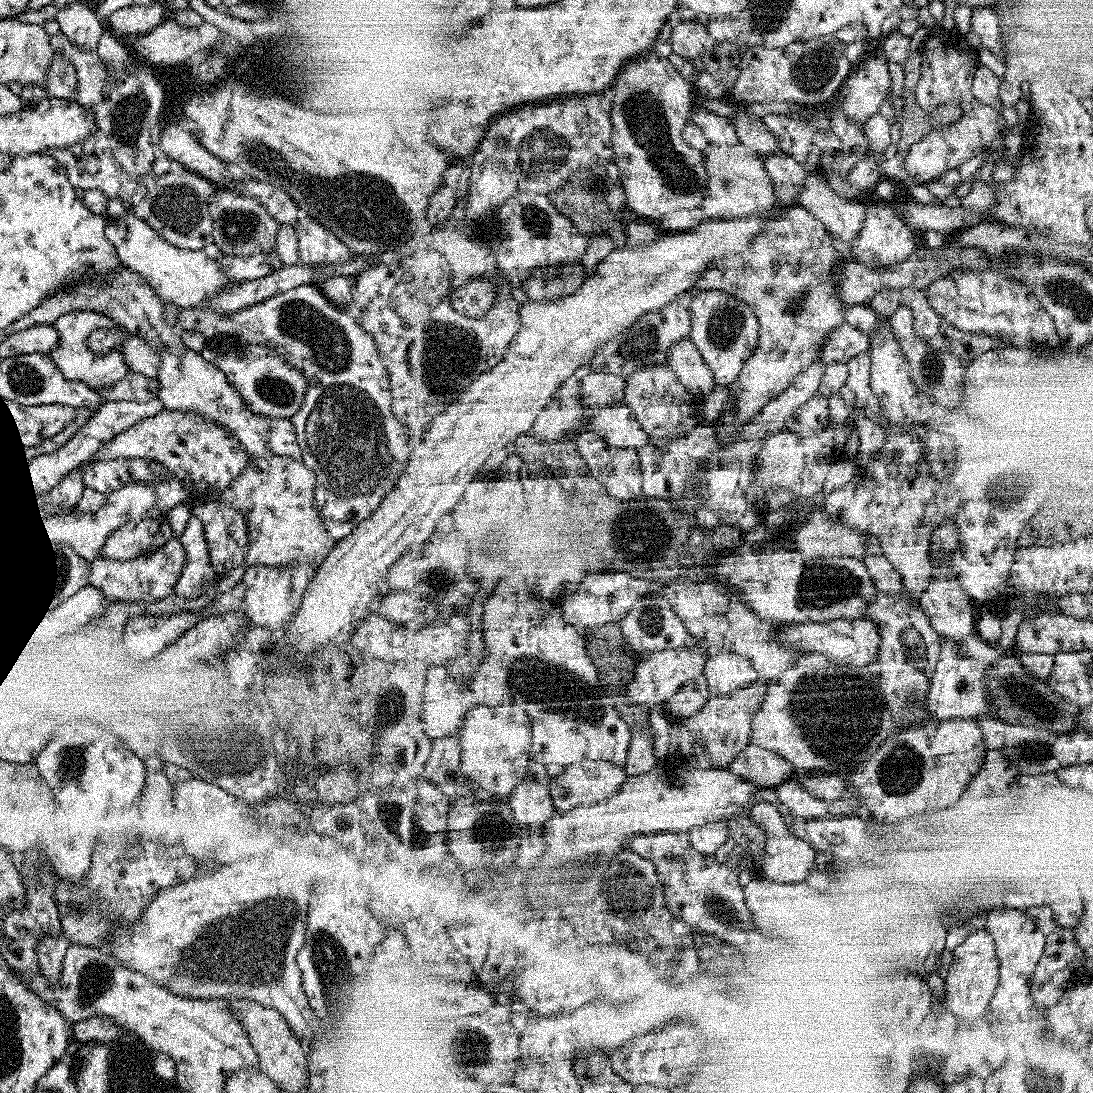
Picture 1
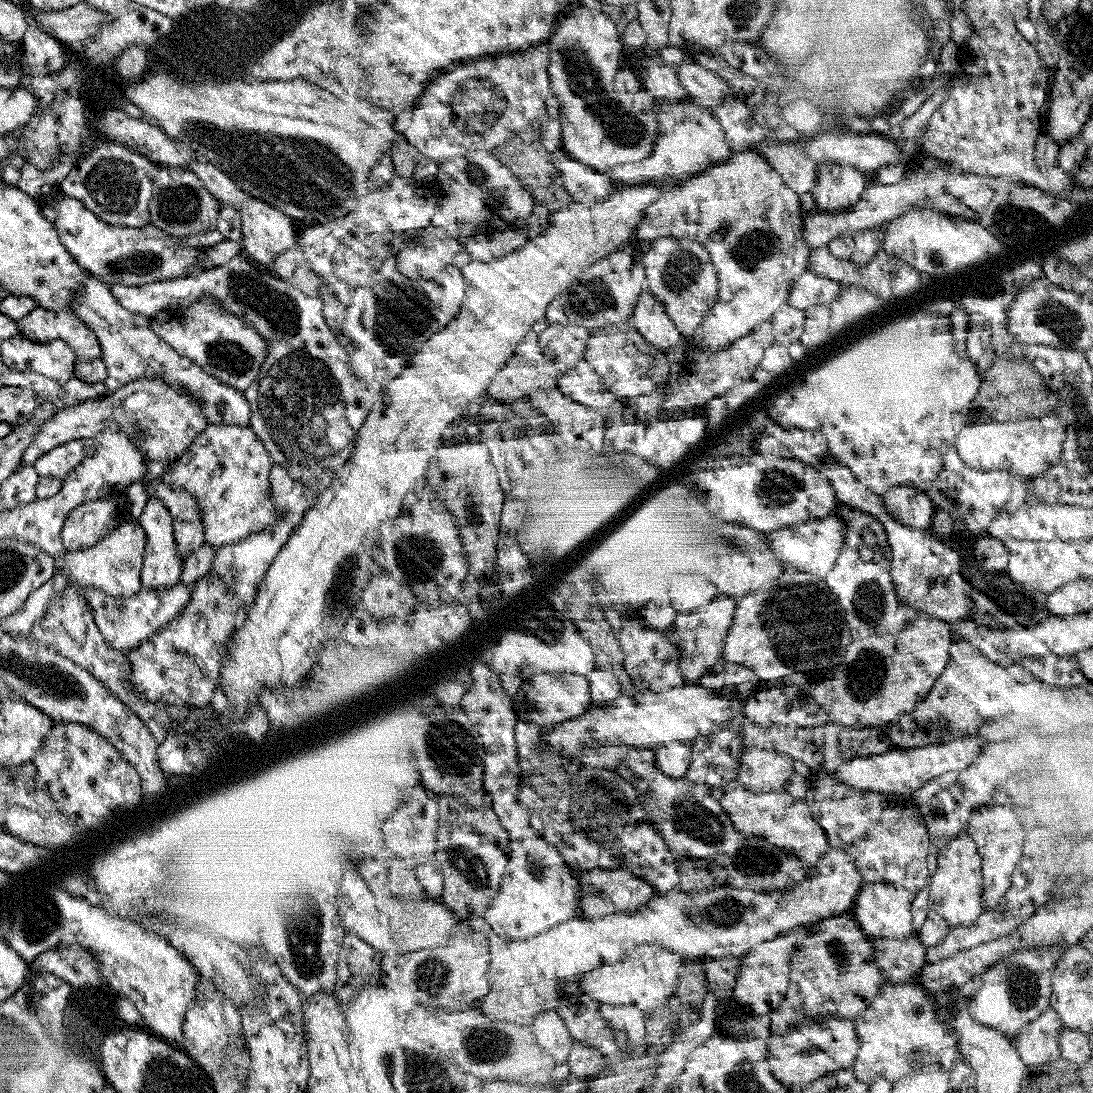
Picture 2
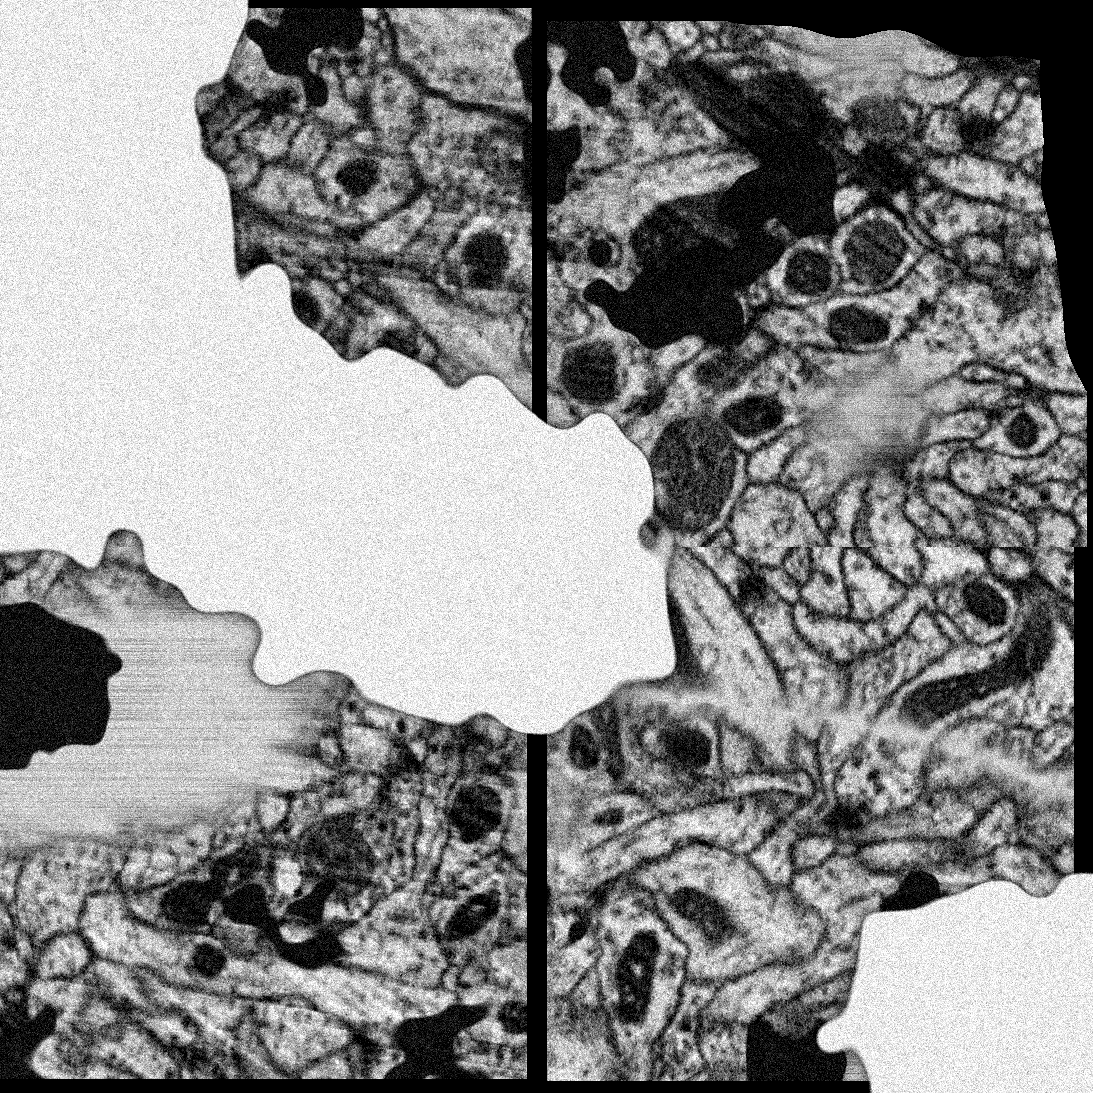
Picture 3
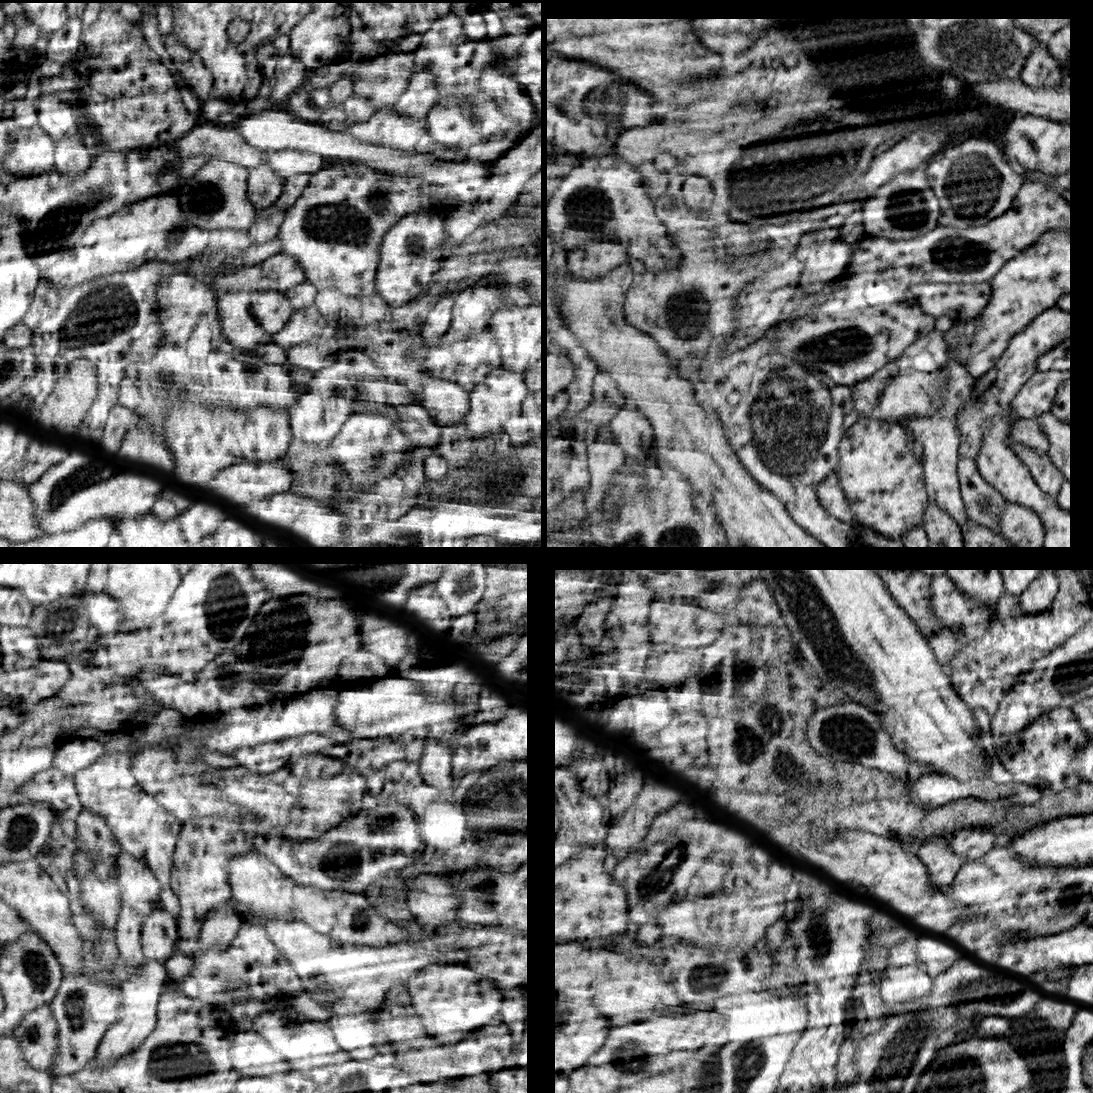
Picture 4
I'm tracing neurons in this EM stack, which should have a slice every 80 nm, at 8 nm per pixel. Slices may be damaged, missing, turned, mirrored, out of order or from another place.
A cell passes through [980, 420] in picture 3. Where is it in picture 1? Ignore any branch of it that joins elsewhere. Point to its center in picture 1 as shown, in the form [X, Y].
[78, 364]

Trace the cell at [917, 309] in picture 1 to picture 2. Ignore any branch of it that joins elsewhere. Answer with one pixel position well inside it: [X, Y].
[891, 279]

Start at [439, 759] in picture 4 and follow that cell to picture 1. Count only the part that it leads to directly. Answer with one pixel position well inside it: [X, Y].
[709, 840]

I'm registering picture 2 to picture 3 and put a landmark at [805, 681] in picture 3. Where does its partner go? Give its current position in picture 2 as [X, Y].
[182, 667]

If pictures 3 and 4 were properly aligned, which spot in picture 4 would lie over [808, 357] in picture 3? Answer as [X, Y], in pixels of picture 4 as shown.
[904, 289]

